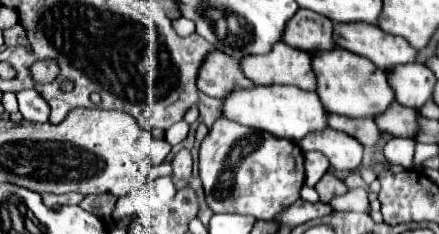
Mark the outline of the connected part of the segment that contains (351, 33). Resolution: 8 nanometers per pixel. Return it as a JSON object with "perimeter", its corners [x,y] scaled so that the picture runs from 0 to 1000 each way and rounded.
{"perimeter":[[[768,98],[759,115],[768,201],[836,244],[868,295],[945,261],[945,209],[913,158],[886,150],[841,98]]]}

